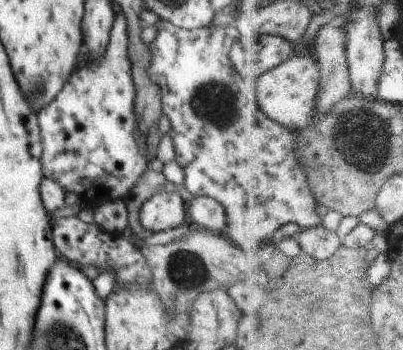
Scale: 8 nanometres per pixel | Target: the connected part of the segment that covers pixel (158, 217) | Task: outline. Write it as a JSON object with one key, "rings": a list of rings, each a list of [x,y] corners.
{"rings":[[[162,191],[145,201],[139,221],[147,231],[162,232],[181,226],[185,221],[185,194]]]}

